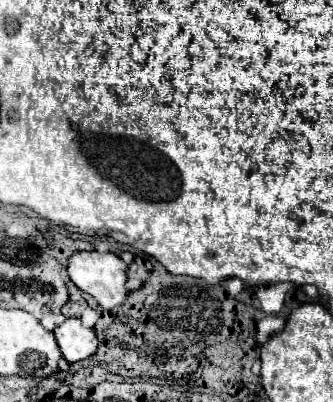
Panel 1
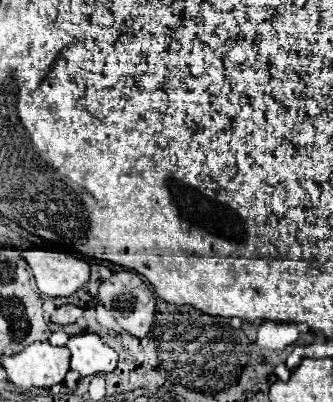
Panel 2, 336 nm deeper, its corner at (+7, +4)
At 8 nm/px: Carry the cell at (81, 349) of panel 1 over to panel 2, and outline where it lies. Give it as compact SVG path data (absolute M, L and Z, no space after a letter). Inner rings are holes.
M97 333L73 335L65 347L71 351L71 369L79 371L83 377L109 373L117 365L119 355Z

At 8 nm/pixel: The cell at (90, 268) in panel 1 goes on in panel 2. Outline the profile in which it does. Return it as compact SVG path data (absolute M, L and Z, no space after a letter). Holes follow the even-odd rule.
M27 249L25 261L33 269L37 287L49 297L67 297L79 291L91 275L91 267L85 259L53 249Z

